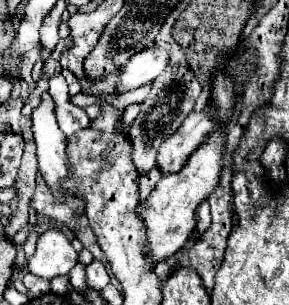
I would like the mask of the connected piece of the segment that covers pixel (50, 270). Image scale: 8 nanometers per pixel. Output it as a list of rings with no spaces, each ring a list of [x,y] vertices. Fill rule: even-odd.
[[[50,229],[44,231],[38,239],[36,253],[28,261],[30,273],[52,279],[56,275],[68,275],[70,269],[78,263],[78,253],[62,231]]]

